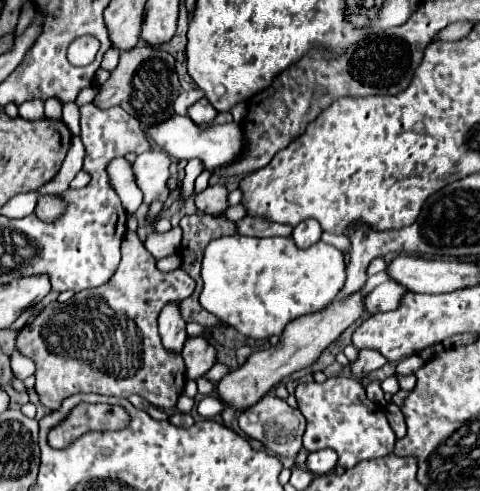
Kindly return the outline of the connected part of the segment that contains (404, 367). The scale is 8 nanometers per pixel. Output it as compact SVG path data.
M410 356L406 360L400 360L398 366L396 366L396 374L402 374L402 376L408 376L408 374L414 374L418 368L422 368L424 360L420 356Z

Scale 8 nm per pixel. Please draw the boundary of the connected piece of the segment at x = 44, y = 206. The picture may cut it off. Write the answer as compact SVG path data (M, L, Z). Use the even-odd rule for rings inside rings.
M42 196L38 200L36 216L40 216L42 220L56 220L62 212L64 212L64 208L62 208L62 200L58 200L58 196Z

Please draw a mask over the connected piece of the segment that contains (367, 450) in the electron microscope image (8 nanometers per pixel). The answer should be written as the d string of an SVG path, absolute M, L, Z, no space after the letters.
M338 376L328 378L324 384L298 384L296 400L302 416L306 418L304 448L308 452L332 448L338 452L338 464L344 468L352 468L362 460L392 454L396 436L388 424L388 418L378 404L366 398L366 390L358 380Z

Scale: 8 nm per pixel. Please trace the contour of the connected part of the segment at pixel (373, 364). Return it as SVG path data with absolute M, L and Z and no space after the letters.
M364 348L364 350L360 352L360 356L358 356L358 360L352 364L352 370L354 370L356 376L366 376L368 372L382 368L386 362L388 362L388 360L386 360L380 352L370 350L370 348Z

